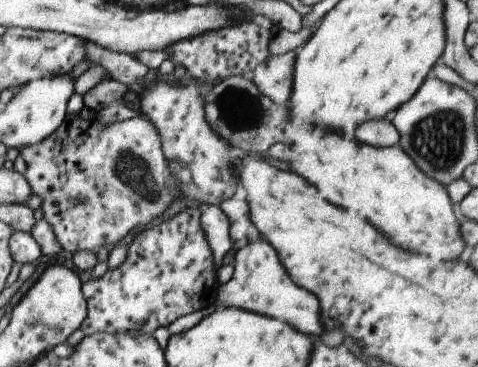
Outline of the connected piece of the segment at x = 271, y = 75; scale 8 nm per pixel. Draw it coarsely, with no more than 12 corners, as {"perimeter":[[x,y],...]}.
{"perimeter":[[295,50],[270,55],[251,79],[262,96],[286,104]]}

